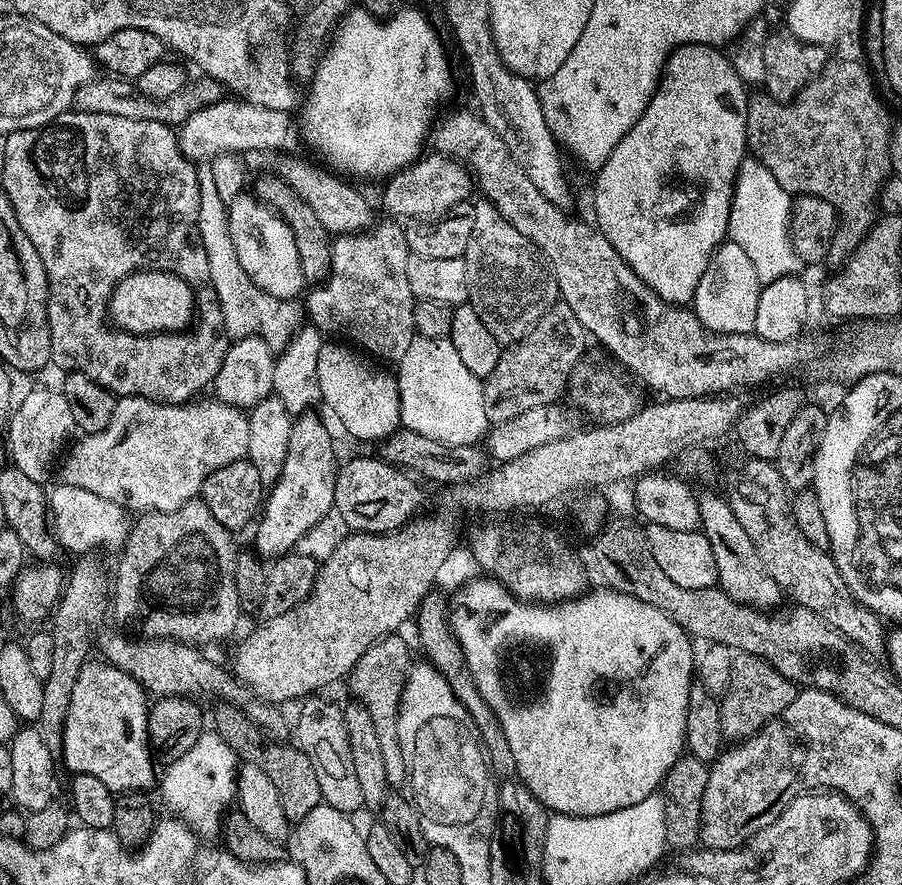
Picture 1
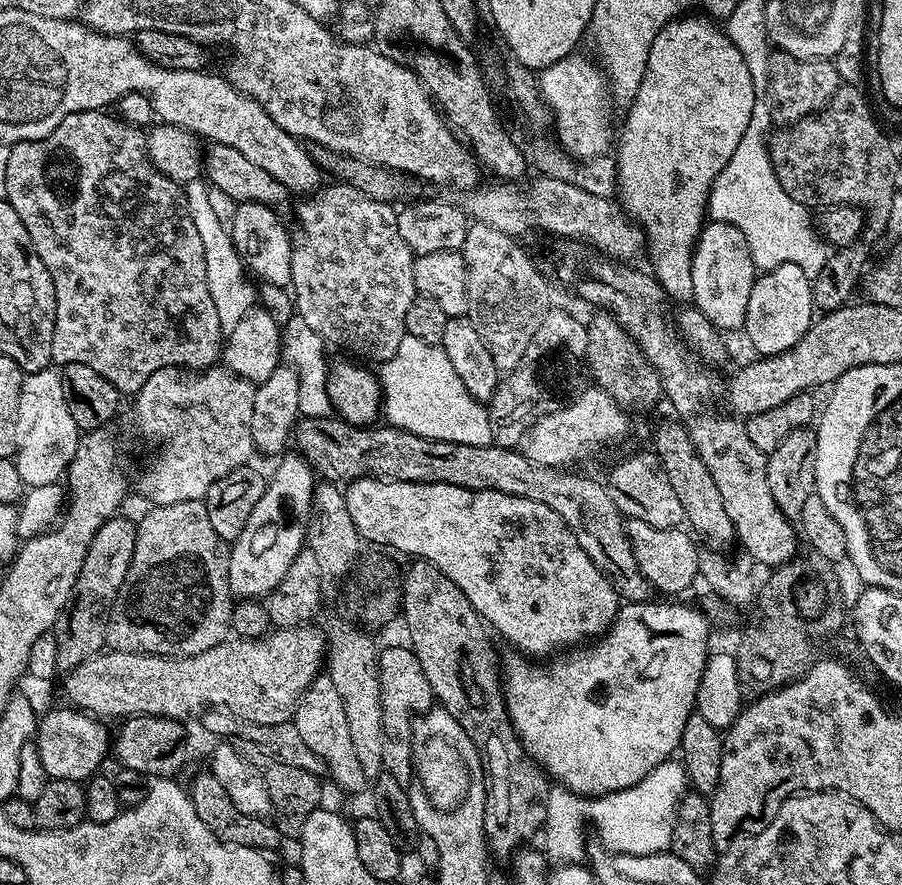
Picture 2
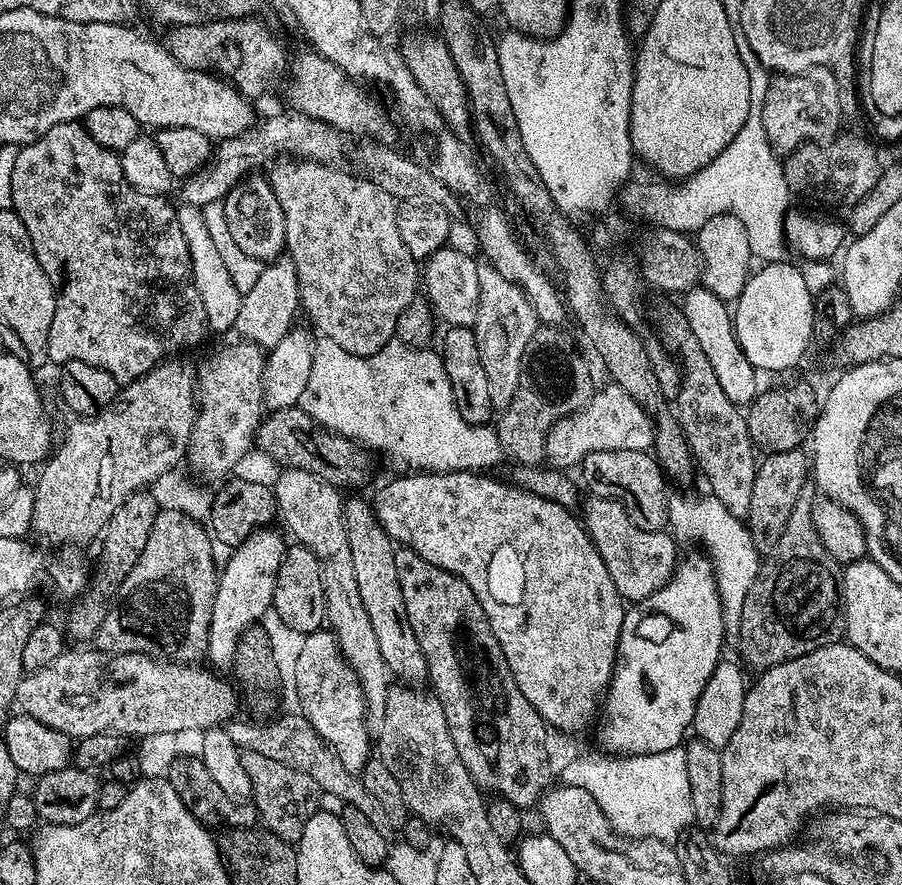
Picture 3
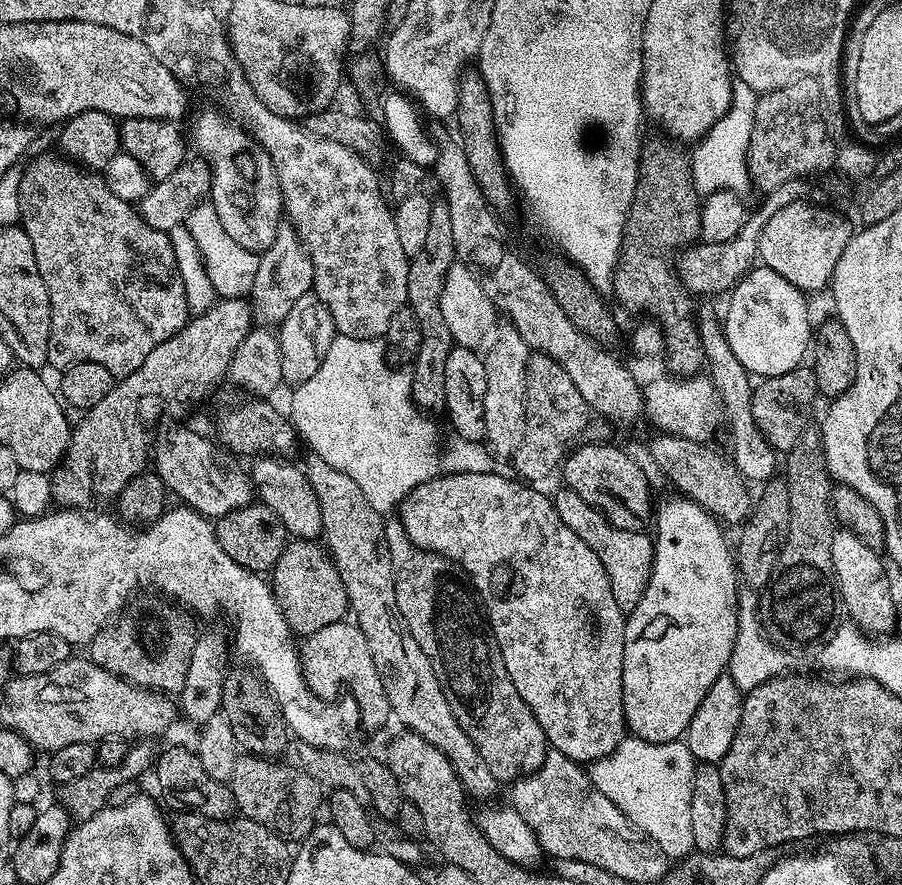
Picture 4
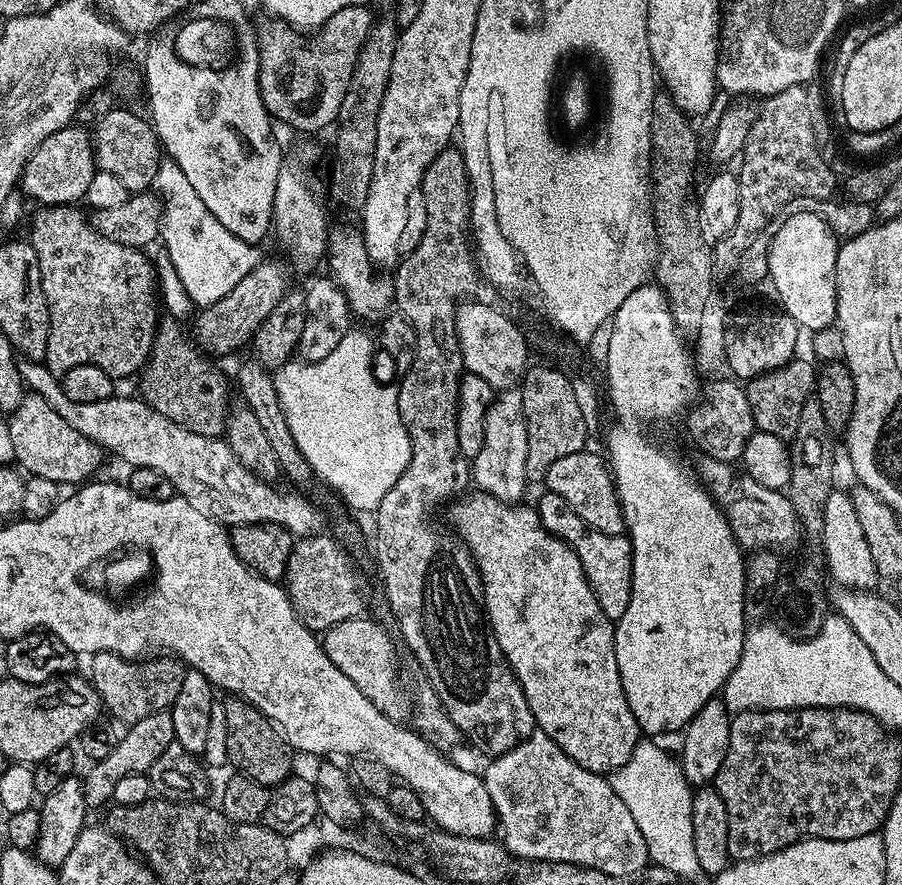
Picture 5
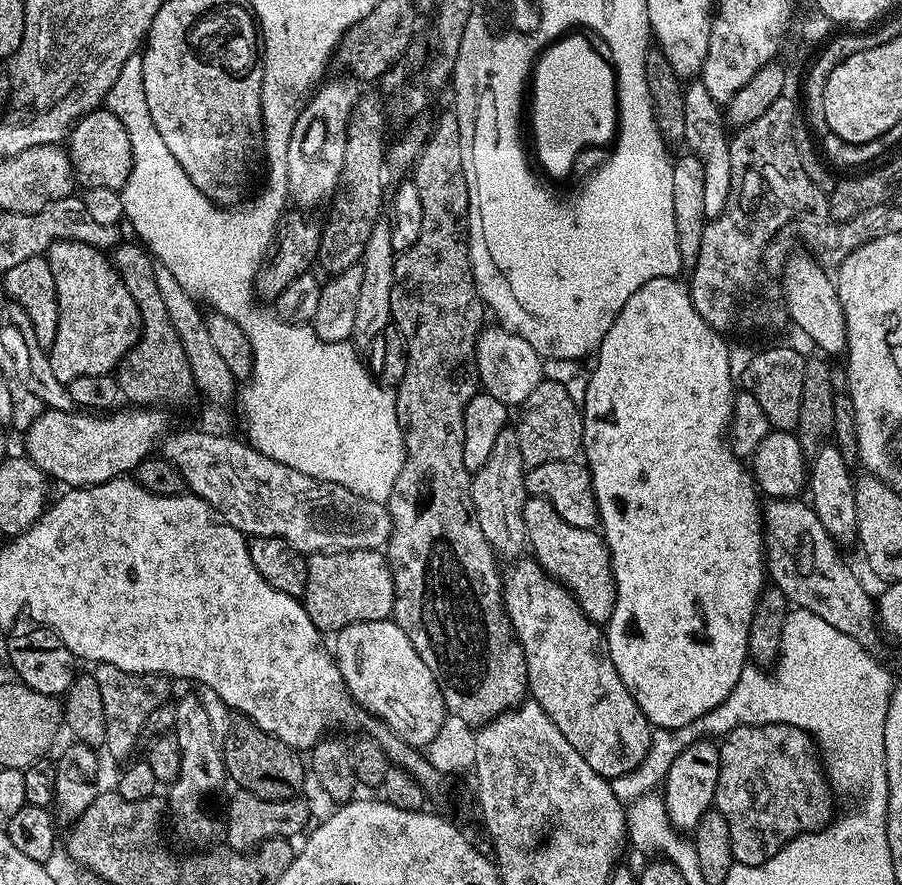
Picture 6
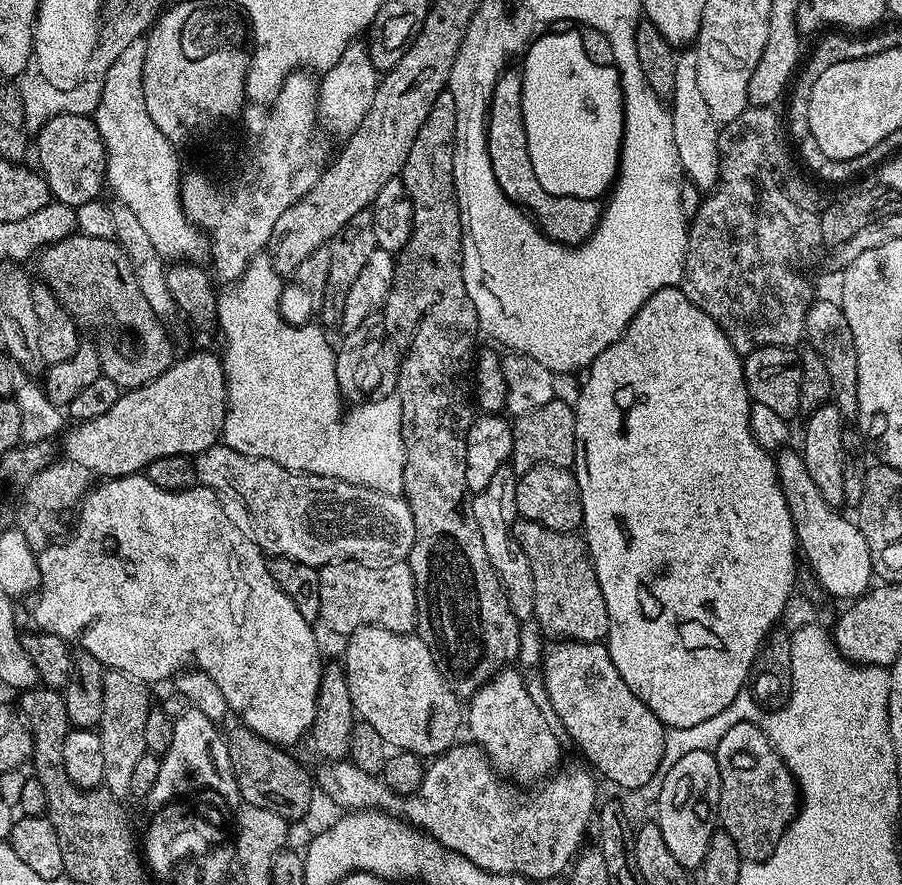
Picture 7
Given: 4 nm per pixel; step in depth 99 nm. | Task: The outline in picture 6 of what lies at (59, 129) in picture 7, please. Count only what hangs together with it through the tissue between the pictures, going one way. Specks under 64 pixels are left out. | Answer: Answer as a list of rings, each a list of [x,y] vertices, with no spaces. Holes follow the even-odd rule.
[[[101,106],[88,112],[81,120],[72,125],[66,137],[66,151],[72,163],[72,174],[77,185],[84,184],[85,189],[106,186],[121,189],[128,181],[132,169],[132,151],[126,130],[118,118]]]

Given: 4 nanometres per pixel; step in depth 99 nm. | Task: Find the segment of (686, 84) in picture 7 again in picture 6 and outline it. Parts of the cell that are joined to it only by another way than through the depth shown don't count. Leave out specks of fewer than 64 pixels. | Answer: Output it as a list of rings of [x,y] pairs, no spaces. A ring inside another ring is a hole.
[[[692,82],[684,88],[684,114],[686,116],[686,126],[684,127],[685,145],[689,144],[691,155],[697,156],[699,160],[704,161],[705,182],[703,183],[703,205],[705,206],[705,214],[708,218],[715,218],[722,214],[722,210],[733,199],[732,195],[732,179],[730,178],[730,150],[728,142],[729,133],[724,133],[726,129],[725,113],[722,111],[721,105],[717,101],[710,98],[710,94],[706,90],[703,82]]]

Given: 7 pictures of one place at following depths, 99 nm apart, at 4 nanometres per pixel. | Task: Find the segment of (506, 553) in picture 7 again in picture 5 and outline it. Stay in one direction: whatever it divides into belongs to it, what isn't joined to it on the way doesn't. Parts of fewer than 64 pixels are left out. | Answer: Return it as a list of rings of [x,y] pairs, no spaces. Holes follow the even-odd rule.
[[[518,388],[503,389],[493,399],[483,426],[483,448],[472,458],[470,476],[475,487],[508,503],[519,503],[529,485],[526,458],[529,457],[529,432],[525,408]]]

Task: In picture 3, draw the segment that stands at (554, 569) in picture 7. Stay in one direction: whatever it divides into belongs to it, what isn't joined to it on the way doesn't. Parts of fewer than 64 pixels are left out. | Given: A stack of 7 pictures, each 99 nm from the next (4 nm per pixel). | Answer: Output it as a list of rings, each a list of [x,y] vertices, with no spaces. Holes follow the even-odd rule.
[[[589,495],[584,504],[582,523],[588,536],[594,542],[610,578],[618,590],[621,600],[635,602],[650,598],[672,577],[678,567],[676,547],[678,541],[667,531],[651,532],[634,526],[626,510],[617,500],[606,500],[602,496]]]

